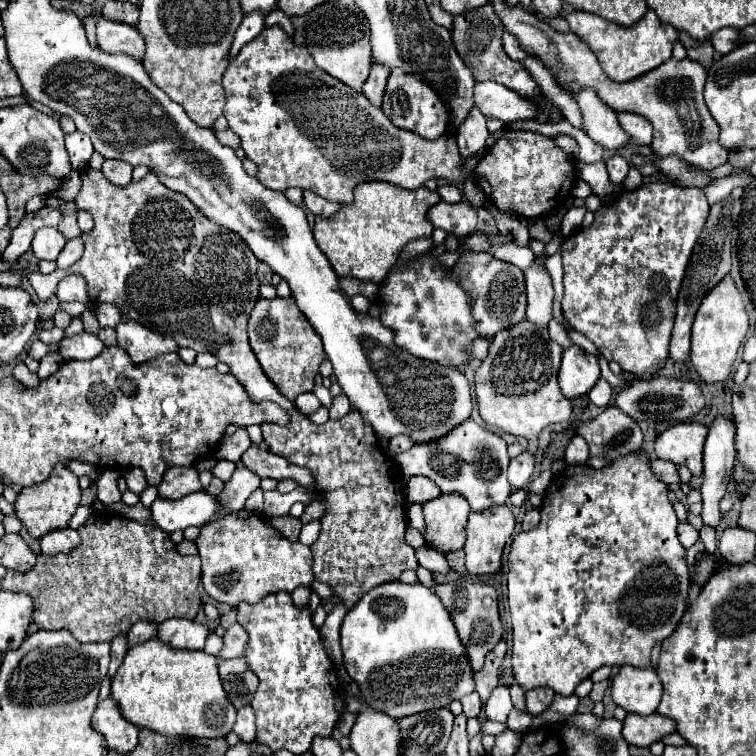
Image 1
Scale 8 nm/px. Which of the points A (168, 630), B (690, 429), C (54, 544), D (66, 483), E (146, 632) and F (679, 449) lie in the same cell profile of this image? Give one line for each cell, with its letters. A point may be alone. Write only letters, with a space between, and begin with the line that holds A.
A
B F
C
D
E

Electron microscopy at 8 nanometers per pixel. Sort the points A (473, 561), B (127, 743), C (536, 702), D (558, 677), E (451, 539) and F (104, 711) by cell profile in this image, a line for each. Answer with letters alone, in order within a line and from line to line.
A
B F
C
D
E

